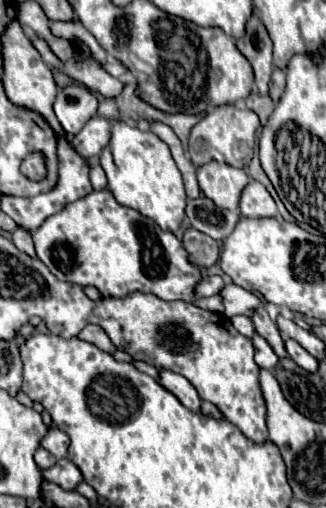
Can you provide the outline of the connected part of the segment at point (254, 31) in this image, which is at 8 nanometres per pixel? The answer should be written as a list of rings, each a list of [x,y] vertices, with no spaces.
[[[252,16],[246,26],[246,36],[236,42],[238,50],[254,68],[254,80],[260,94],[268,94],[272,74],[272,42],[258,16]]]

